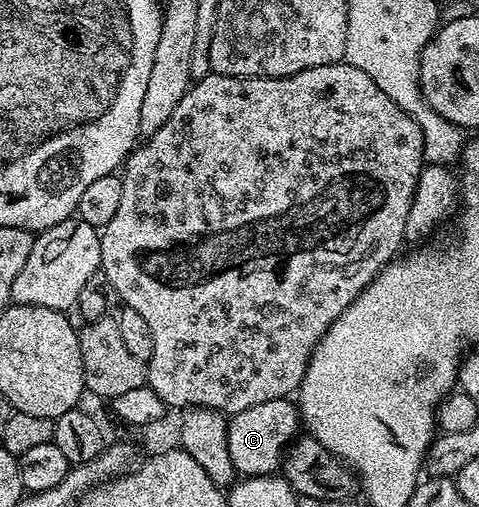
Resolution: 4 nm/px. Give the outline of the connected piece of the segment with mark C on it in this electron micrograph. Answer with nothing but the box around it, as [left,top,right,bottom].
[227,398,300,478]

